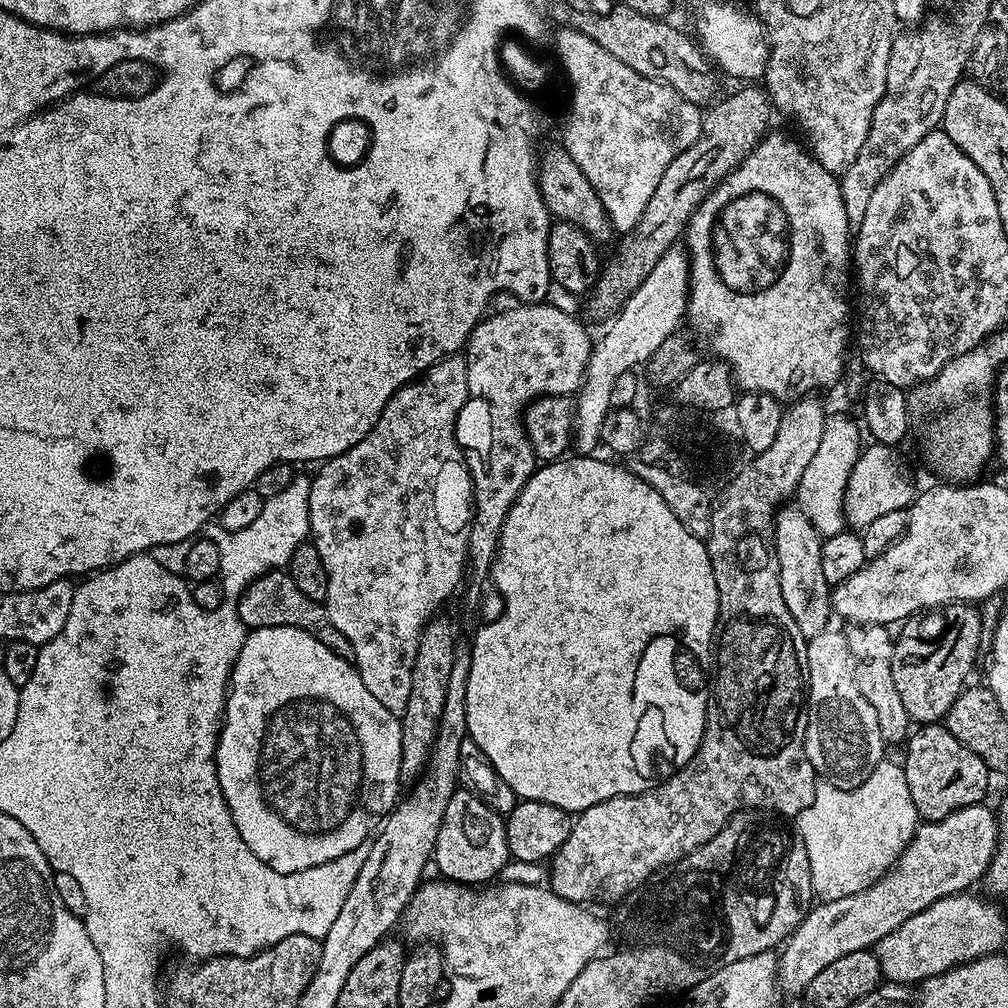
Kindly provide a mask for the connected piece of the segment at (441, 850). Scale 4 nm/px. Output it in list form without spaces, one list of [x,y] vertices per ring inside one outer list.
[[[457,790],[450,802],[446,802],[446,814],[442,814],[442,826],[438,830],[434,868],[445,880],[455,880],[458,884],[484,886],[495,876],[499,877],[509,863],[506,842],[506,820],[486,802],[482,802],[473,792]]]

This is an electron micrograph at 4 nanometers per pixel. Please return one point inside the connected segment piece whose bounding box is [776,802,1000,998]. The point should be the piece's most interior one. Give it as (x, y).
(946, 856)

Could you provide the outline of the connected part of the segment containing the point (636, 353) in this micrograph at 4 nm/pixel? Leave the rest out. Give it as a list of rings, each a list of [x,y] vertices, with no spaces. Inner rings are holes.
[[[673,246],[654,262],[654,270],[646,274],[640,286],[625,301],[623,307],[610,320],[601,340],[592,345],[592,353],[584,371],[584,382],[580,386],[576,401],[576,426],[574,448],[580,454],[592,454],[601,447],[600,435],[606,414],[612,411],[610,389],[618,374],[626,374],[647,365],[650,354],[666,342],[681,327],[688,310],[690,291],[690,257],[683,247]]]

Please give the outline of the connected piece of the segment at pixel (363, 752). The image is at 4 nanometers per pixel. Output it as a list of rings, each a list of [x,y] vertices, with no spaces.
[[[266,626],[265,628],[251,629],[245,635],[238,658],[232,666],[232,675],[228,686],[228,699],[224,702],[224,714],[220,725],[220,739],[216,742],[218,786],[222,786],[222,798],[226,798],[226,806],[232,815],[234,826],[238,826],[238,834],[242,838],[242,842],[246,842],[246,846],[254,854],[254,858],[258,858],[266,866],[273,868],[275,872],[310,872],[320,870],[325,866],[331,865],[328,863],[331,860],[338,859],[339,856],[347,857],[354,850],[354,846],[365,843],[377,831],[378,825],[392,811],[398,799],[398,793],[396,791],[402,787],[402,781],[400,779],[400,763],[402,762],[402,726],[400,725],[400,717],[397,713],[386,710],[386,706],[382,706],[382,702],[378,702],[378,698],[374,698],[374,694],[370,694],[370,690],[366,690],[366,682],[362,682],[360,673],[356,670],[355,663],[349,662],[347,659],[344,661],[340,655],[341,653],[337,649],[325,644],[315,632],[307,632],[294,626]]]

